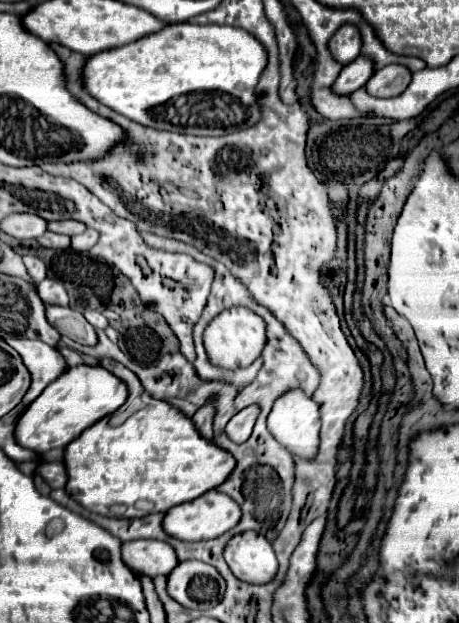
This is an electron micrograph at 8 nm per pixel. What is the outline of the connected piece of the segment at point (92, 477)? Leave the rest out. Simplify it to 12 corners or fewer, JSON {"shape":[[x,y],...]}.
{"shape":[[125,365],[129,397],[67,445],[67,493],[105,517],[165,513],[235,457]]}

